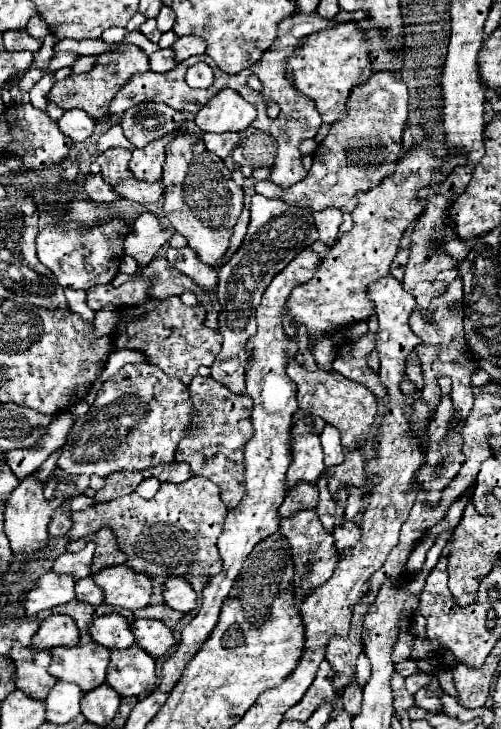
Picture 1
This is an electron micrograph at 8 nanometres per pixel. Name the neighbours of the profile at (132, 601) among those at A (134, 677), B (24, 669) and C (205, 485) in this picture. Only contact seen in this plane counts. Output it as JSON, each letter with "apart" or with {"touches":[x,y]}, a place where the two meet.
{"A":"apart","B":"apart","C":{"touches":[137,571]}}

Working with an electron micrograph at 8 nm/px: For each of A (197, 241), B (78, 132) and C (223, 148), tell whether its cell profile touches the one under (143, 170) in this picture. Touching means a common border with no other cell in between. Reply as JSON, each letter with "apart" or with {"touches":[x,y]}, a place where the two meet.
{"A":{"touches":[165,156]},"B":"apart","C":"apart"}

